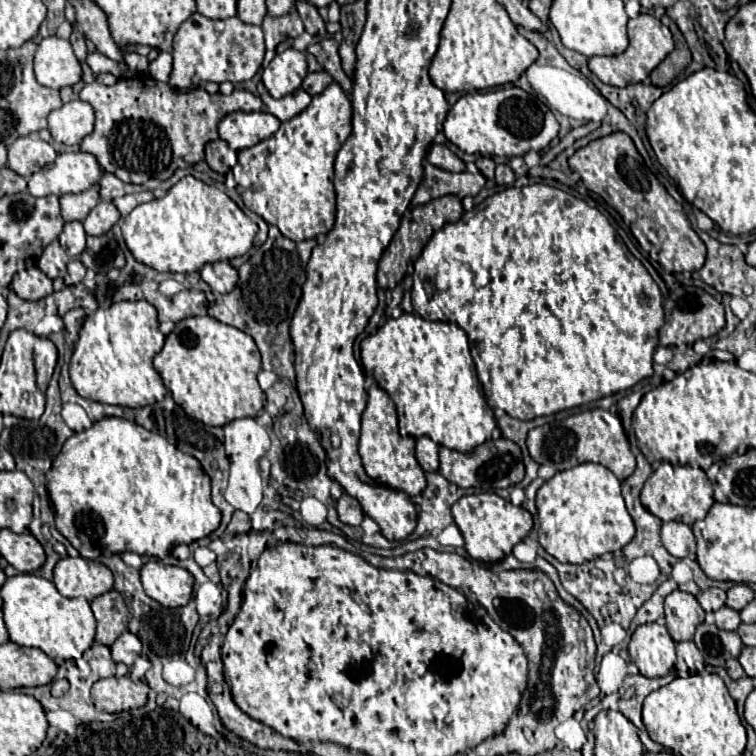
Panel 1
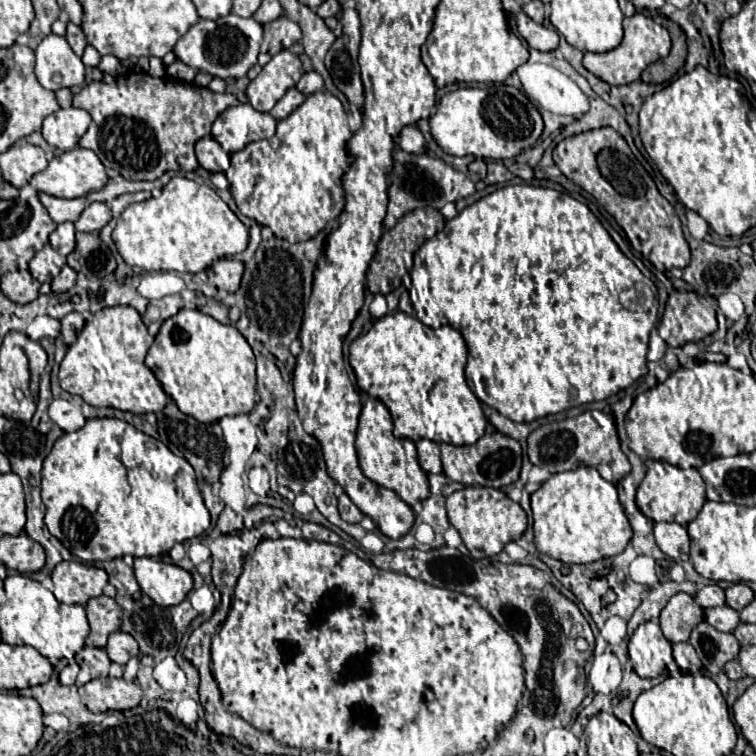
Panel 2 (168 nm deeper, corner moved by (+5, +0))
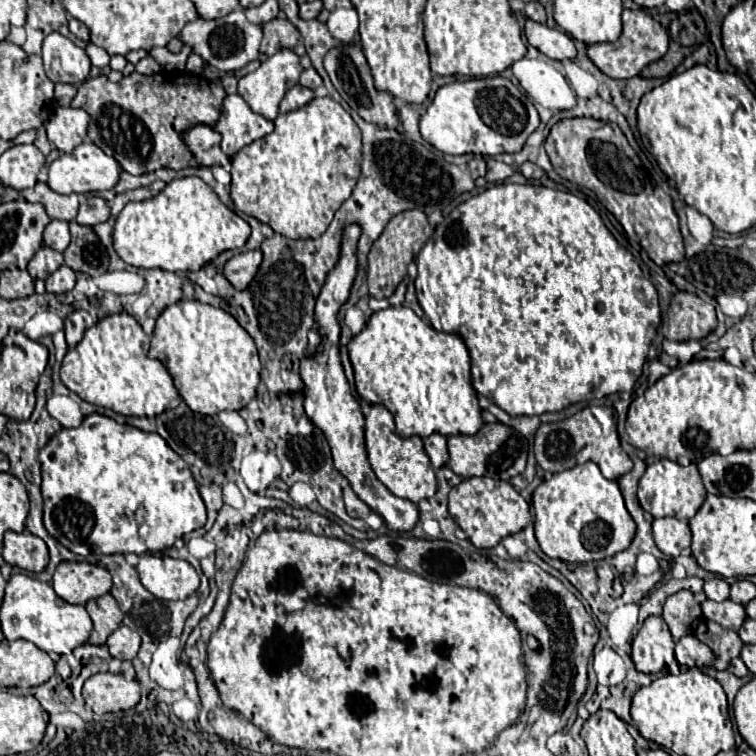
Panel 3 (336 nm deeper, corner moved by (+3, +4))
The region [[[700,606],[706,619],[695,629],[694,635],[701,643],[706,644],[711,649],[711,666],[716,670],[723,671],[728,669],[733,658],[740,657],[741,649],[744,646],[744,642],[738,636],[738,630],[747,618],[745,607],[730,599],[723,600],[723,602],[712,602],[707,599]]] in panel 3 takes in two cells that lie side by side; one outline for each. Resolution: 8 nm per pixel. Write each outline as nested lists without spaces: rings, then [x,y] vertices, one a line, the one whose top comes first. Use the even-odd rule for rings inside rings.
[[[707,599],[700,606],[706,620],[712,620],[729,630],[738,631],[747,618],[745,607],[730,599],[723,602],[712,602]]]
[[[706,620],[695,629],[694,635],[711,649],[712,667],[723,671],[728,669],[733,658],[740,657],[744,642],[738,636],[738,631],[723,628],[712,620]]]

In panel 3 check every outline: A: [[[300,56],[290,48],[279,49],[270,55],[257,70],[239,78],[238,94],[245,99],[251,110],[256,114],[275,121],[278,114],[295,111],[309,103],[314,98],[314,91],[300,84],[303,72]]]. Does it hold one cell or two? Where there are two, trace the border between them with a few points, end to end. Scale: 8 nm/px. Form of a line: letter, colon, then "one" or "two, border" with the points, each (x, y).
A: two, border (299, 83), (293, 85), (284, 94), (278, 106), (279, 113)

